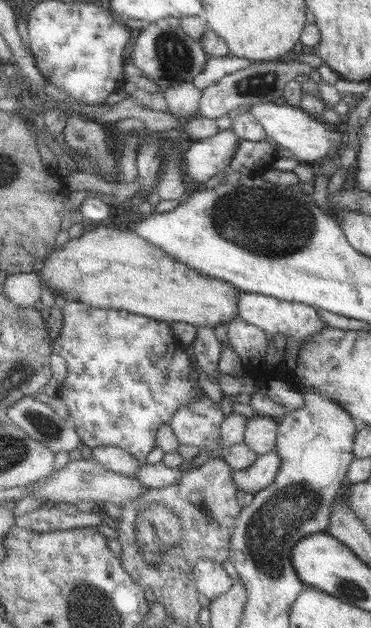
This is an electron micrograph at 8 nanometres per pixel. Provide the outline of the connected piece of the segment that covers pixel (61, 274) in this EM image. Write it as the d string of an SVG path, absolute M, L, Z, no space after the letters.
M102 226L91 232L86 231L81 237L73 238L65 244L62 250L53 251L39 273L44 284L49 285L56 296L66 296L69 300L85 302L96 308L129 310L160 322L175 325L188 323L196 328L202 326L214 328L220 323L226 324L238 318L237 294L240 291L237 287L176 261L166 251L162 251L156 244L148 242L130 228Z

